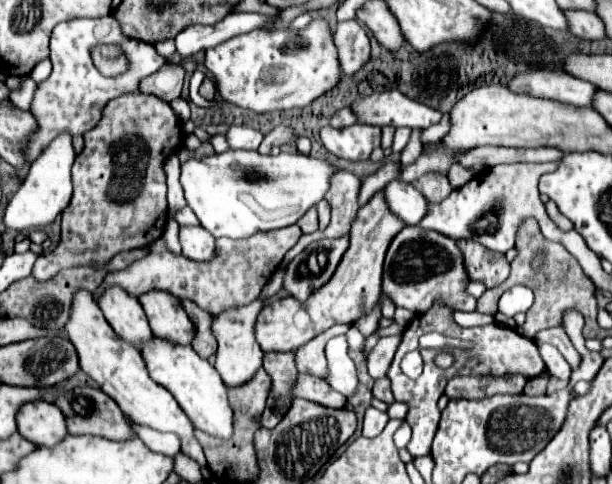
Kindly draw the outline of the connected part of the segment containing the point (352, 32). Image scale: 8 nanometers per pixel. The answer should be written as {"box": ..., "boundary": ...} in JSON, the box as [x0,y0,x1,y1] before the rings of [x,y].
{"box":[334,21,370,75],"boundary":[[[342,21],[334,31],[340,65],[346,75],[354,75],[370,61],[370,39],[358,21]]]}

